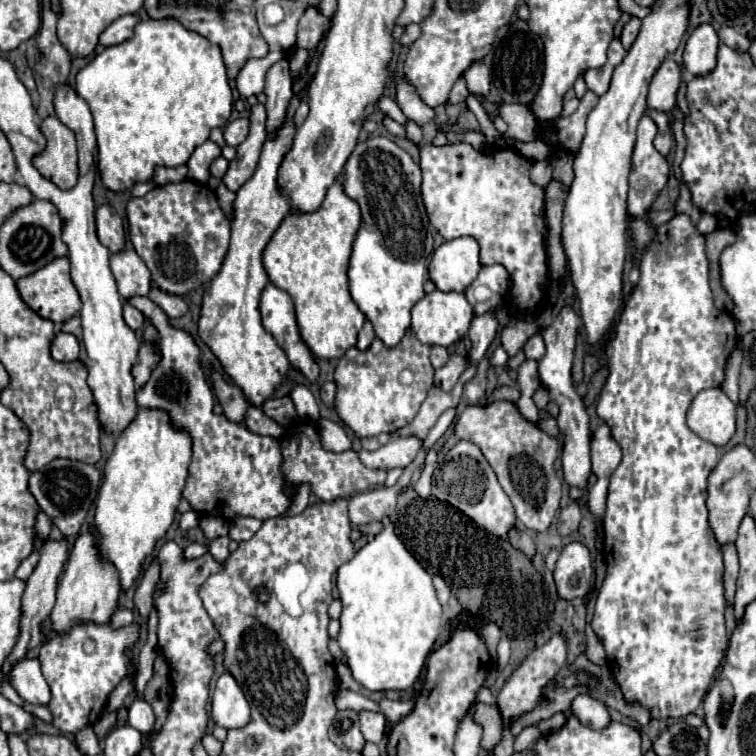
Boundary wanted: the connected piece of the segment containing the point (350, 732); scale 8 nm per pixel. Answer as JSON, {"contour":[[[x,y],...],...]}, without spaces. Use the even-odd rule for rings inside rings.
{"contour":[[[342,710],[334,716],[330,730],[328,730],[330,740],[346,750],[356,750],[360,752],[364,748],[364,738],[360,732],[360,722],[358,722],[358,714],[354,710]]]}

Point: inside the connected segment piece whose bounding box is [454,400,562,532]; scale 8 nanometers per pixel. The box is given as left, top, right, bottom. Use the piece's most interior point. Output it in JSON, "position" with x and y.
{"position":[523,456]}

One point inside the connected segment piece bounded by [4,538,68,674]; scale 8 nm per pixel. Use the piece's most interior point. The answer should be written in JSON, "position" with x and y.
{"position":[37,602]}

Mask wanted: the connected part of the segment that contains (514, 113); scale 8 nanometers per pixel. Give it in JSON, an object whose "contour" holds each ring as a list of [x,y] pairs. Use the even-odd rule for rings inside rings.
{"contour":[[[498,104],[496,114],[508,124],[508,138],[514,138],[518,142],[532,142],[538,136],[536,120],[522,104]]]}

